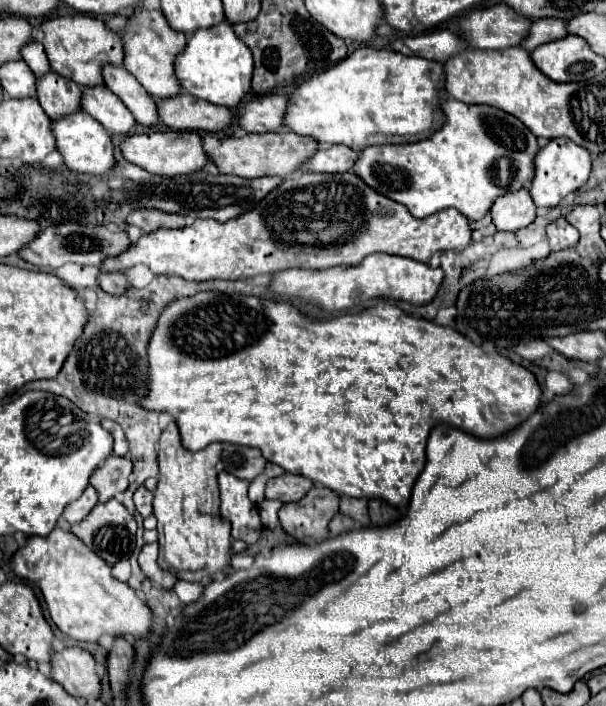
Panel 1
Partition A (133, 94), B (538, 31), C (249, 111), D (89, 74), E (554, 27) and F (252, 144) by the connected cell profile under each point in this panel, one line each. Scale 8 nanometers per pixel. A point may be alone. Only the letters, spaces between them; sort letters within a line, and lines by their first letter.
A
B E
C
D
F

